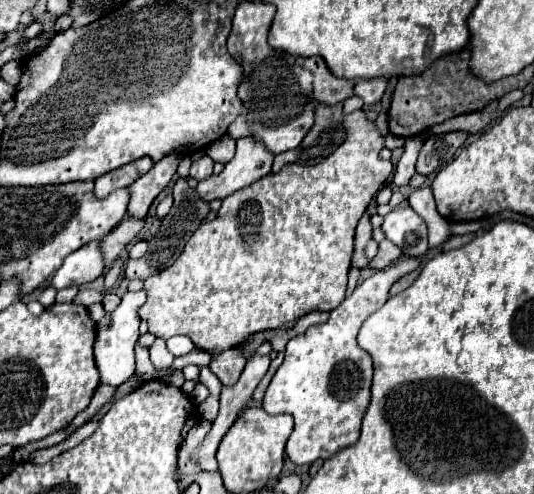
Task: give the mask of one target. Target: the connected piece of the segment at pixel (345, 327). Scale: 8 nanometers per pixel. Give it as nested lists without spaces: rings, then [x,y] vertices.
[[[403,257],[389,268],[377,270],[373,276],[363,280],[351,296],[347,296],[329,320],[307,328],[307,332],[287,342],[285,360],[275,372],[267,394],[263,398],[265,412],[291,414],[295,418],[295,430],[287,442],[287,456],[293,464],[313,464],[315,460],[331,458],[345,446],[353,446],[359,440],[361,420],[371,400],[371,378],[373,362],[371,356],[359,348],[357,334],[363,320],[381,308],[391,286],[405,274],[419,268],[419,258]]]

